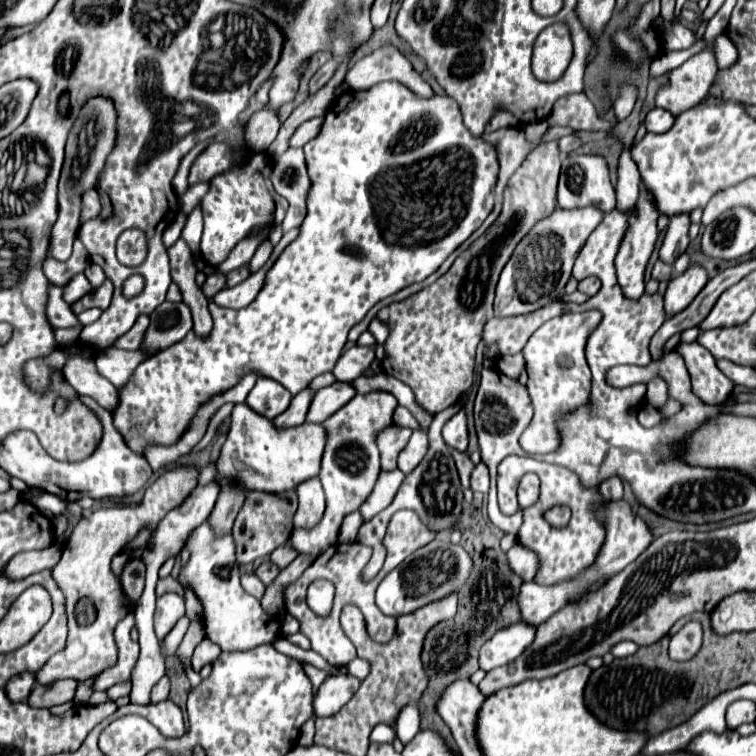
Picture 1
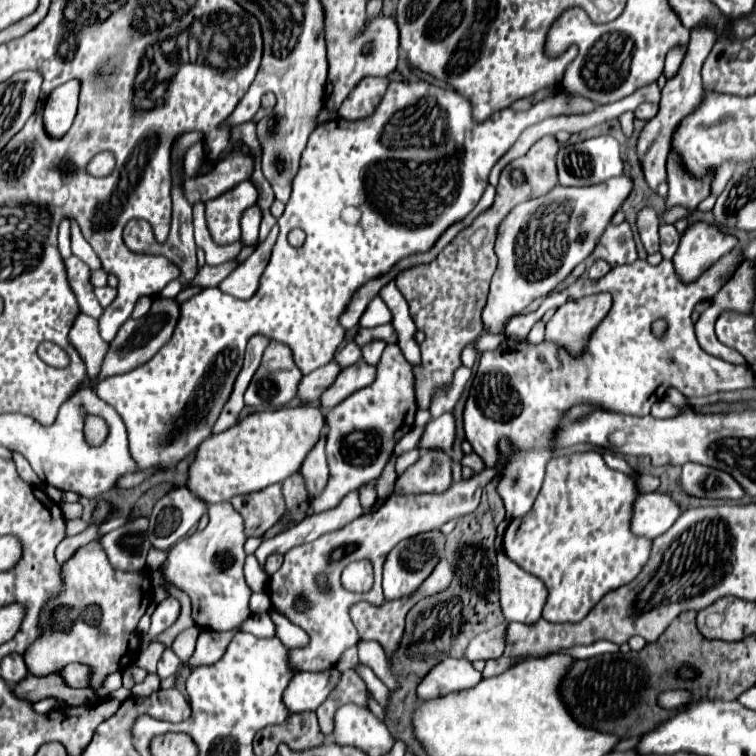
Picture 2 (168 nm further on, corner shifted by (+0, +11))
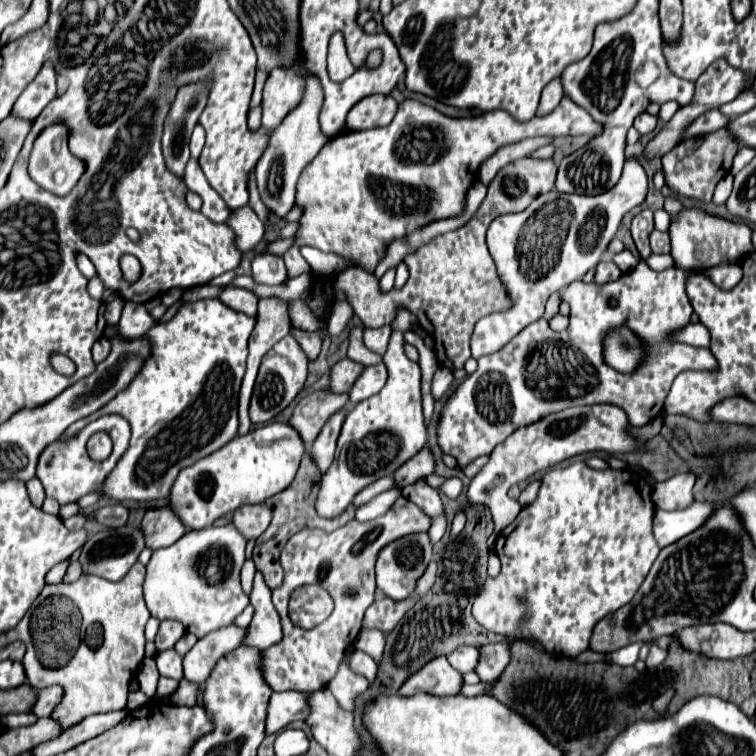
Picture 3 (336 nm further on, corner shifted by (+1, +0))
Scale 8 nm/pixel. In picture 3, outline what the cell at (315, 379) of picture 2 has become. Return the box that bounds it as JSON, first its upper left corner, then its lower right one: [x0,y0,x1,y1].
[329,358,365,392]

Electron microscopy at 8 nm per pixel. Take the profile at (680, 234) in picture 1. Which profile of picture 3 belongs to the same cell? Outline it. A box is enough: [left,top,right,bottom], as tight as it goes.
[663,130,739,202]

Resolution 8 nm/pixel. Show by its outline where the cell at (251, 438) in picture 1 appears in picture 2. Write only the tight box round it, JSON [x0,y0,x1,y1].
[186,405,324,505]

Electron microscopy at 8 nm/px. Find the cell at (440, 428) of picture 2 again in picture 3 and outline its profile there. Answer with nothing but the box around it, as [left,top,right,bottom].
[393,448,435,488]

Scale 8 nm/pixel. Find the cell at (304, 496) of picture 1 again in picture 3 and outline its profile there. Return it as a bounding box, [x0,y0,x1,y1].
[311,406,349,472]

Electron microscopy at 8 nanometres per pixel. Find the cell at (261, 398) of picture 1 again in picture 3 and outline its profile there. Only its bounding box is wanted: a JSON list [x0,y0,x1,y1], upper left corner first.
[249,336,307,424]

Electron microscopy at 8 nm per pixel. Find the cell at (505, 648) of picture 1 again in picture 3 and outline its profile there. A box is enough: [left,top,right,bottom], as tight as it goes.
[447,646,479,674]

